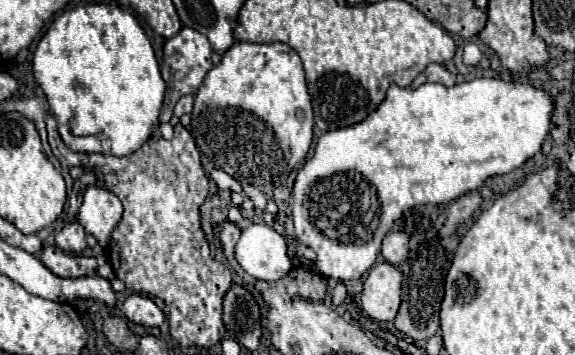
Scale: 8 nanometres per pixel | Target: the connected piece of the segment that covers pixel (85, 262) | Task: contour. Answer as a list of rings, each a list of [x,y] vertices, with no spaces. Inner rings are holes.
[[[43,246],[41,252],[37,254],[39,260],[55,274],[61,278],[79,278],[79,276],[91,276],[97,268],[95,258],[85,258],[85,256],[69,256],[61,252],[55,246]]]

